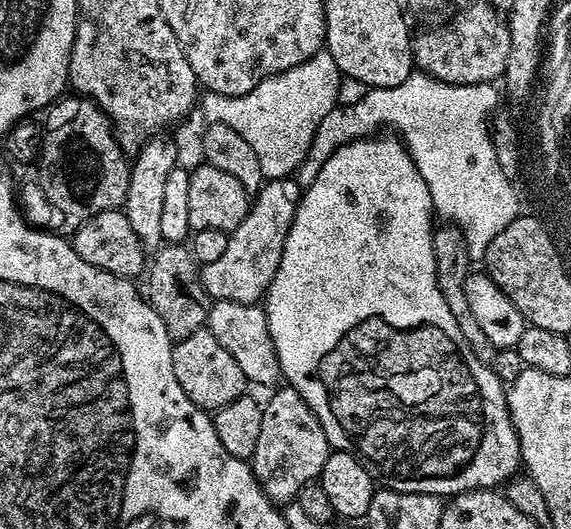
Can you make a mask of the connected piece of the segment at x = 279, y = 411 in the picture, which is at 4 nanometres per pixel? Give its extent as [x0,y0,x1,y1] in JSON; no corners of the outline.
[251,387,330,506]

